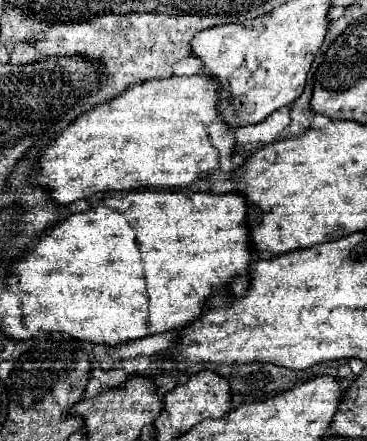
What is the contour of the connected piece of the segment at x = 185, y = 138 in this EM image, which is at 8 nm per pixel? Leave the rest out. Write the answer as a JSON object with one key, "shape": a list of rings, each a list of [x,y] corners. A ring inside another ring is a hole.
{"shape":[[[195,74],[195,76],[171,76],[165,80],[149,80],[143,84],[135,84],[129,90],[125,90],[121,96],[117,96],[111,102],[105,102],[101,106],[97,106],[95,110],[81,114],[69,128],[65,128],[45,150],[45,154],[41,156],[41,164],[39,164],[39,176],[37,176],[37,184],[45,186],[51,190],[51,198],[59,204],[69,206],[71,202],[79,200],[79,198],[87,198],[91,192],[109,192],[109,190],[137,190],[137,188],[185,188],[189,184],[193,184],[195,180],[203,180],[209,172],[213,170],[223,170],[223,172],[233,172],[237,168],[237,164],[233,162],[233,156],[237,154],[237,140],[235,140],[235,132],[237,128],[231,124],[225,124],[225,120],[219,114],[219,96],[221,96],[221,84],[217,84],[217,80],[209,74]]]}

